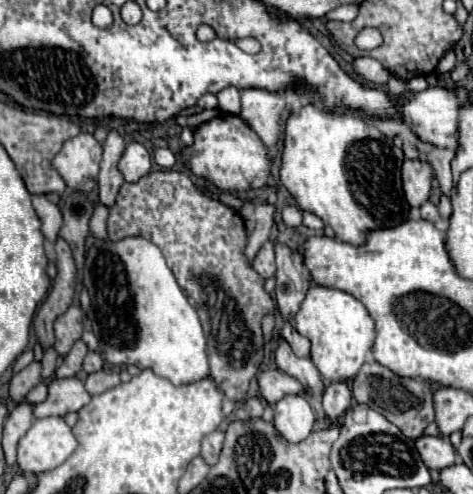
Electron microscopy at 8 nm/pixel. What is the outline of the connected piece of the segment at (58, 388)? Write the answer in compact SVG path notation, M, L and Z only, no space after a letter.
M77 377L53 379L49 383L47 399L35 405L33 417L35 419L49 417L49 415L63 417L69 411L79 411L83 405L87 405L87 401L91 401L91 395L85 391L83 381L79 381Z

